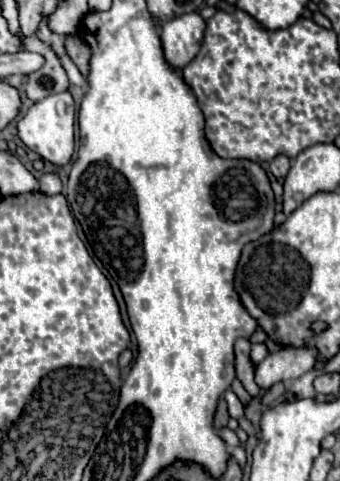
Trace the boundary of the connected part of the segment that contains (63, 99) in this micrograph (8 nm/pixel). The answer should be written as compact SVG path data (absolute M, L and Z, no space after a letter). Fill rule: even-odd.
M68 91L48 95L42 101L36 101L16 125L18 137L22 143L36 151L44 161L54 165L66 165L74 153L74 101Z

